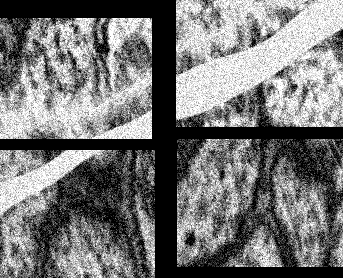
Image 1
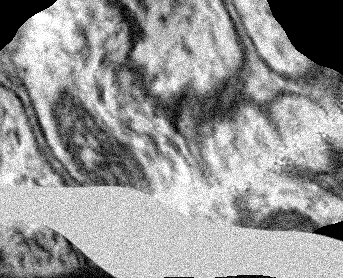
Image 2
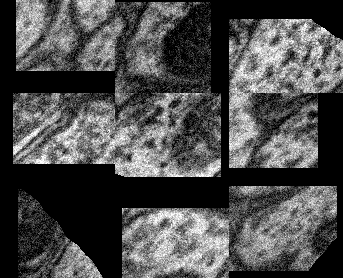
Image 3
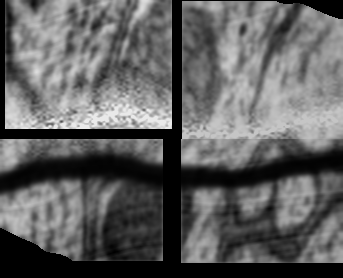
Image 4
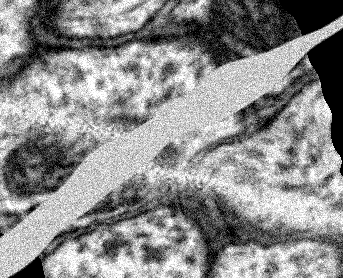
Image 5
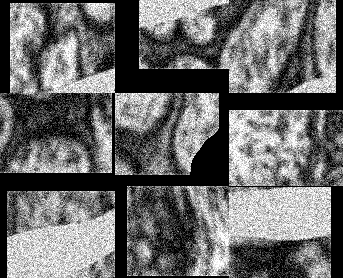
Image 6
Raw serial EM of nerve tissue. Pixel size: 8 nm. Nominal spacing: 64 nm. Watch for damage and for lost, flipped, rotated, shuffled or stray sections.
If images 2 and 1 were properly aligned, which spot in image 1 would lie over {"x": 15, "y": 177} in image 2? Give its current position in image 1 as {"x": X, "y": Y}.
{"x": 60, "y": 51}

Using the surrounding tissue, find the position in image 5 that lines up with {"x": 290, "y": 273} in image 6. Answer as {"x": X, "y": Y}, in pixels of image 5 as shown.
{"x": 223, "y": 17}

